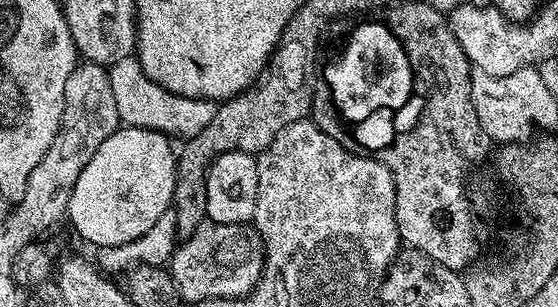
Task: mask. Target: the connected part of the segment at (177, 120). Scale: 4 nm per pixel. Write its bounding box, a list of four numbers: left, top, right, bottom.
[108,54,216,141]

